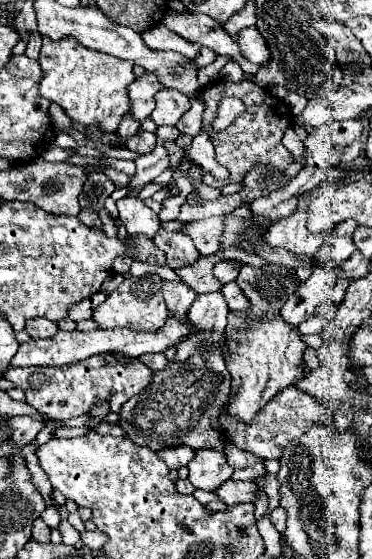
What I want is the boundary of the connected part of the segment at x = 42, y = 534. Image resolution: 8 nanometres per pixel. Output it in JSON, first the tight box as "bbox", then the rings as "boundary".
{"bbox":[33,518,49,542],"boundary":[[[41,518],[33,524],[33,538],[37,542],[49,542],[49,526]]]}

